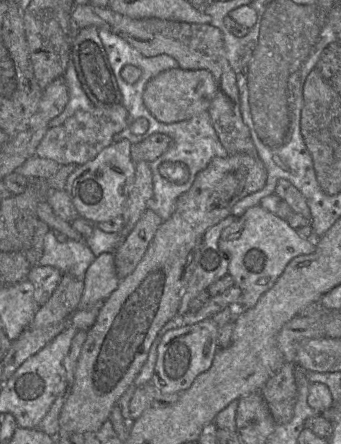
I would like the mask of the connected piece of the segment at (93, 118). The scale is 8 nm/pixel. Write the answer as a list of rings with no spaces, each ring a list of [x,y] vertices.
[[[123,104],[107,109],[95,108],[93,111],[79,110],[60,126],[48,129],[37,146],[35,155],[53,160],[60,166],[83,165],[114,142],[114,136],[126,128],[127,118],[128,112]]]

